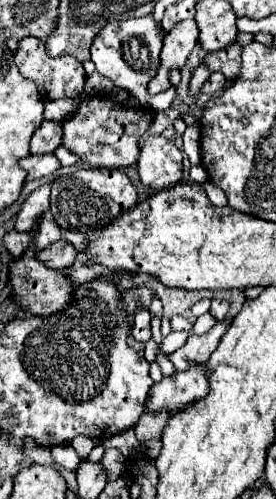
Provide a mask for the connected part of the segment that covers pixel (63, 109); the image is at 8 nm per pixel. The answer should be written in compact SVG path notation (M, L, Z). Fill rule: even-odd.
M57 99L57 101L47 101L45 103L45 119L51 121L65 121L69 115L73 115L77 109L75 99Z

